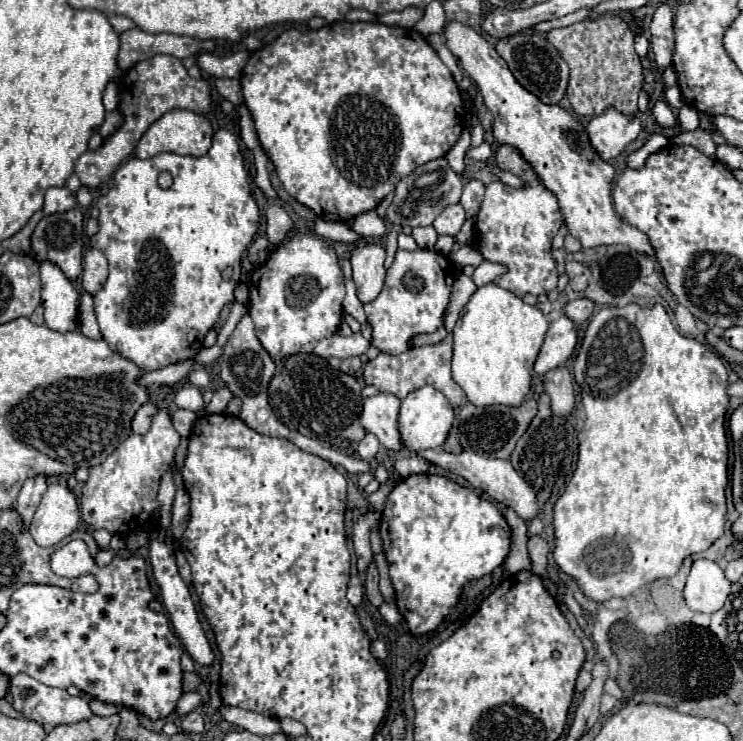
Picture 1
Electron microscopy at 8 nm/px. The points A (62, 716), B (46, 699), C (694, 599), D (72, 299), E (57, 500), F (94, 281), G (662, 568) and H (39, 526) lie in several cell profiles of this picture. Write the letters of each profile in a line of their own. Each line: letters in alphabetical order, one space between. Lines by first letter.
A B
C
D
E H
F
G

